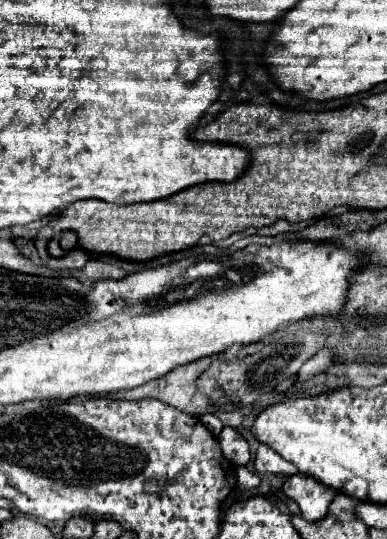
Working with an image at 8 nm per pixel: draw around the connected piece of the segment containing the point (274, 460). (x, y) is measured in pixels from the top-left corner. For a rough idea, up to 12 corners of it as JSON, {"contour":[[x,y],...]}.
{"contour":[[267,444],[255,456],[257,474],[287,474],[297,468],[283,460]]}

